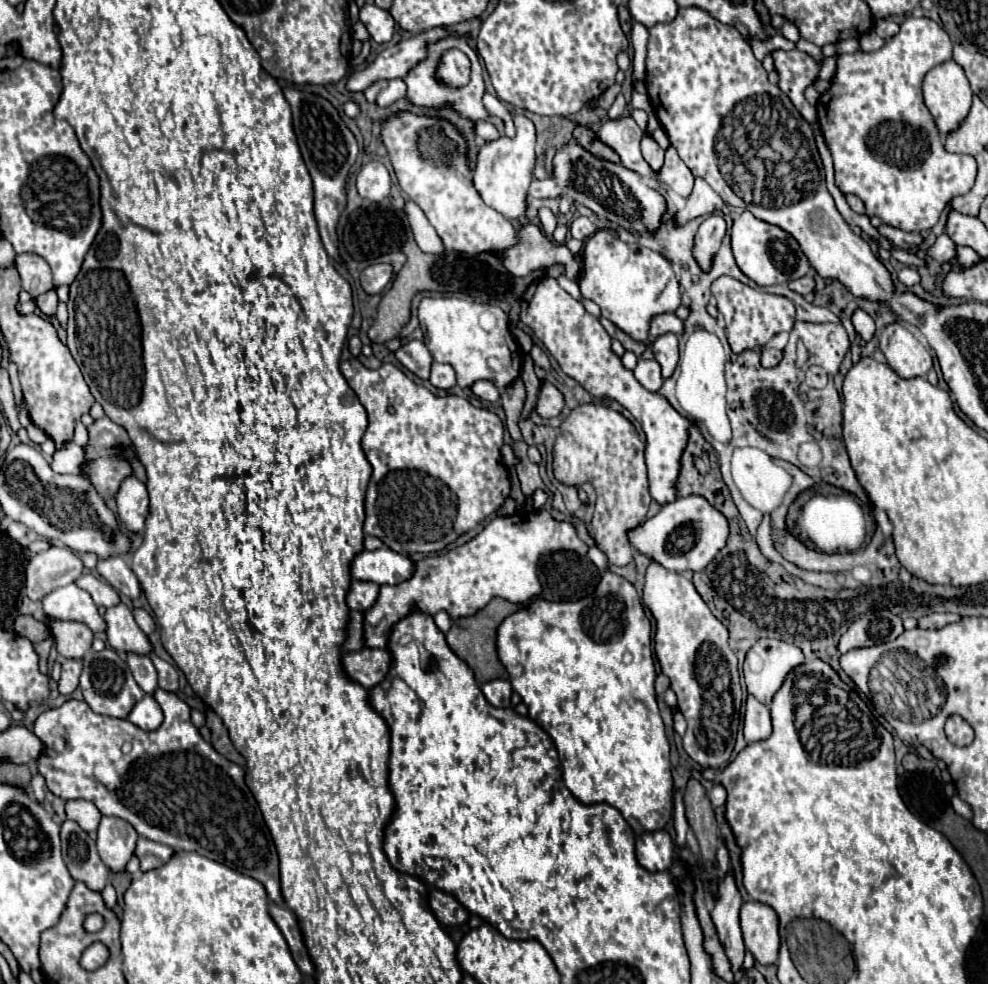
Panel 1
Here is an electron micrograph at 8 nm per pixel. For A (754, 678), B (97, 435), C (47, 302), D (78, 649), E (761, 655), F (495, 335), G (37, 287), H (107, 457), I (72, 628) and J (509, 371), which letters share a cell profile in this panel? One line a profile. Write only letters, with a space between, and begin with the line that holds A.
A E
B H
C
D I
F J
G

